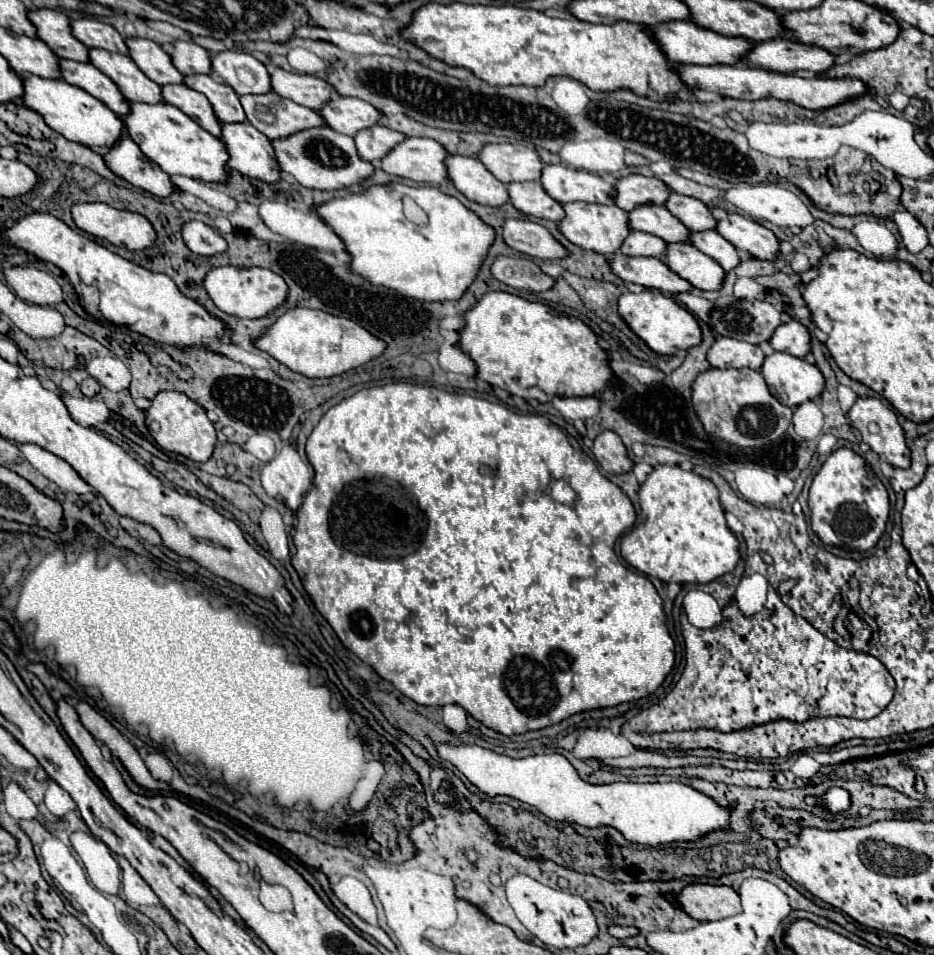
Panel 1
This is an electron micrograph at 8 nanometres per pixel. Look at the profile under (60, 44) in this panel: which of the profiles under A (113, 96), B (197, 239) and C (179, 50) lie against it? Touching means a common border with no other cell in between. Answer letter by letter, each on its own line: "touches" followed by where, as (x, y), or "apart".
A: touches (73, 59)
B: apart
C: apart

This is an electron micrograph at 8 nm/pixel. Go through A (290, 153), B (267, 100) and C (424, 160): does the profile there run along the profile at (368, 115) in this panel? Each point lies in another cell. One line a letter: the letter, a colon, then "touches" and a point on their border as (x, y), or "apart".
A: touches (337, 131)
B: touches (321, 118)
C: apart

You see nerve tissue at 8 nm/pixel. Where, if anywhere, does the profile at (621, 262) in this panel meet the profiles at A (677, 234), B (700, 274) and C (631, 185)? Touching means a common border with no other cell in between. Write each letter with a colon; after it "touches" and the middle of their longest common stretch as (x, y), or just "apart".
A: apart
B: touches (676, 273)
C: apart

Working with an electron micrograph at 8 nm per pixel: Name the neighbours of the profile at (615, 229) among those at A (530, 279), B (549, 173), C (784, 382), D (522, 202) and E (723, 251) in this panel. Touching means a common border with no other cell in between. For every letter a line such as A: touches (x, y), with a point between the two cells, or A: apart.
A: apart
B: touches (587, 202)
C: apart
D: touches (563, 212)
E: apart

